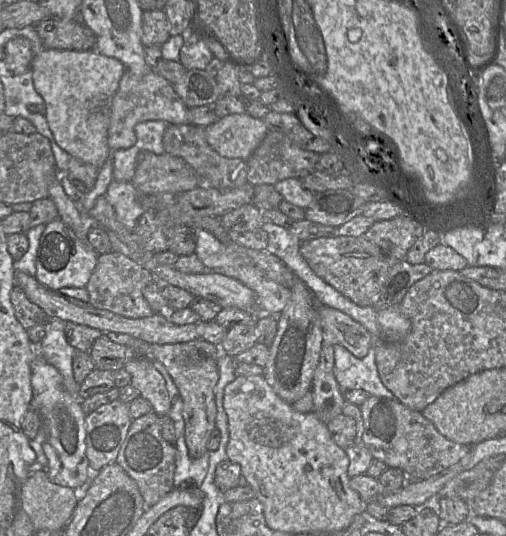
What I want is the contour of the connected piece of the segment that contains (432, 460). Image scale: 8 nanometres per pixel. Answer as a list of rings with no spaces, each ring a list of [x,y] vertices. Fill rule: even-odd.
[[[370,395],[360,406],[360,410],[364,425],[362,440],[373,458],[383,461],[388,467],[401,469],[409,480],[423,480],[439,474],[459,462],[469,452],[470,445],[447,439],[421,412],[408,408],[396,398]]]

